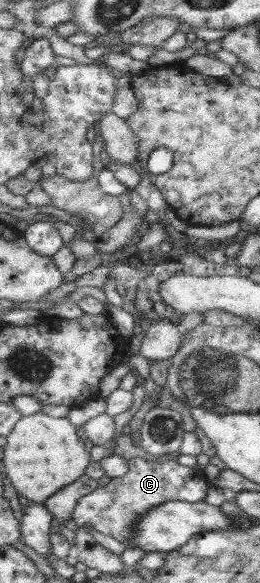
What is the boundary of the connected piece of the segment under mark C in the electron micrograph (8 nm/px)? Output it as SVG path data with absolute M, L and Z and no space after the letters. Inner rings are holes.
M134 457L126 461L127 473L120 478L112 478L110 482L85 495L78 501L75 513L71 516L78 527L94 528L100 533L111 535L126 547L130 547L130 534L133 523L148 509L161 505L166 501L188 501L197 503L204 501L209 481L199 468L182 467L174 459L156 459L146 461Z

